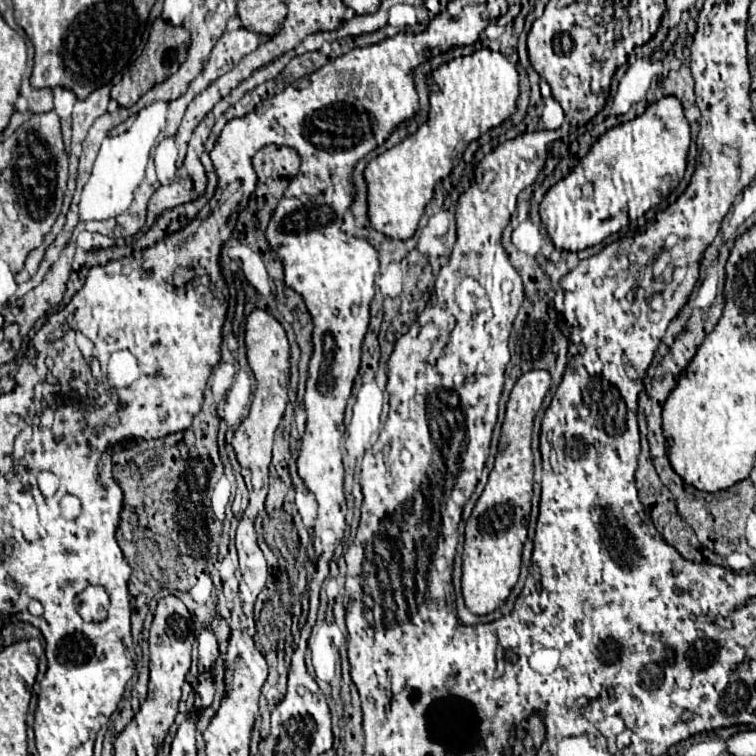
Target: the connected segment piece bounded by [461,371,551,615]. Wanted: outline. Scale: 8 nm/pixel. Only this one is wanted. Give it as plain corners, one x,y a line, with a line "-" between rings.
529,371
517,379
507,401
505,433
501,427
495,467
489,473
489,483
479,495
473,513
465,525
461,591
467,609
475,615
487,615
499,609
509,597
519,577
521,551
527,539
525,515
531,513
531,495
533,495
531,429
535,413
541,407
545,393
549,391
549,385
551,375
547,371

